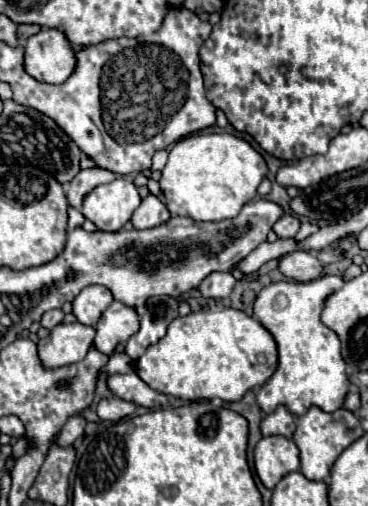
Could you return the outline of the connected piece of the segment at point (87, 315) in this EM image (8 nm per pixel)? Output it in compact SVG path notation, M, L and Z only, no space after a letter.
M86 286L74 304L74 316L78 318L80 324L88 324L88 326L96 326L96 322L100 320L100 314L110 306L112 302L112 294L108 288L104 286Z

